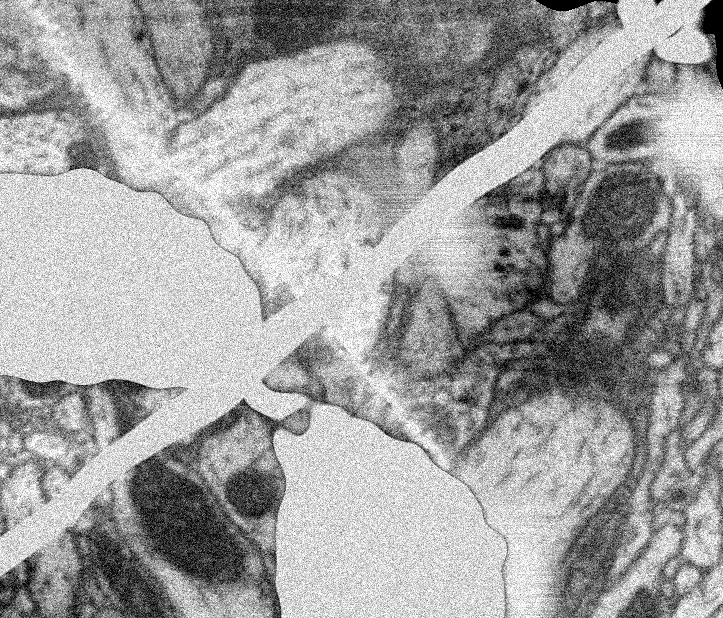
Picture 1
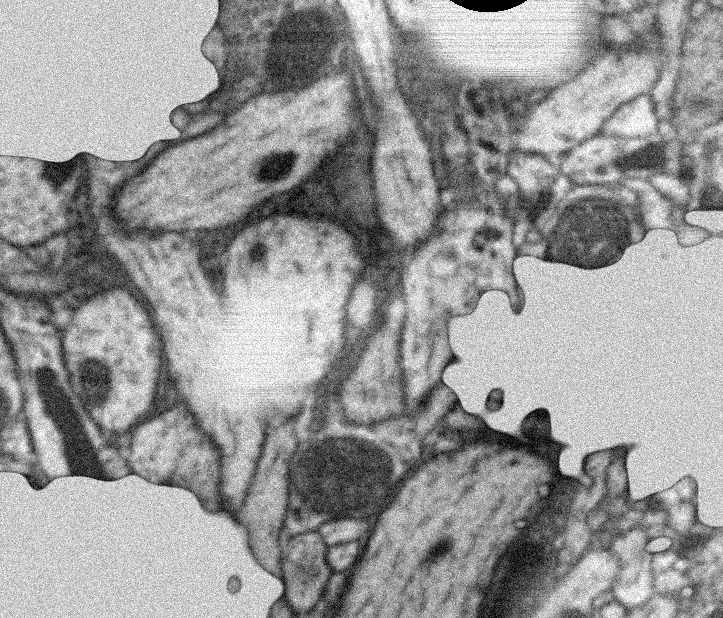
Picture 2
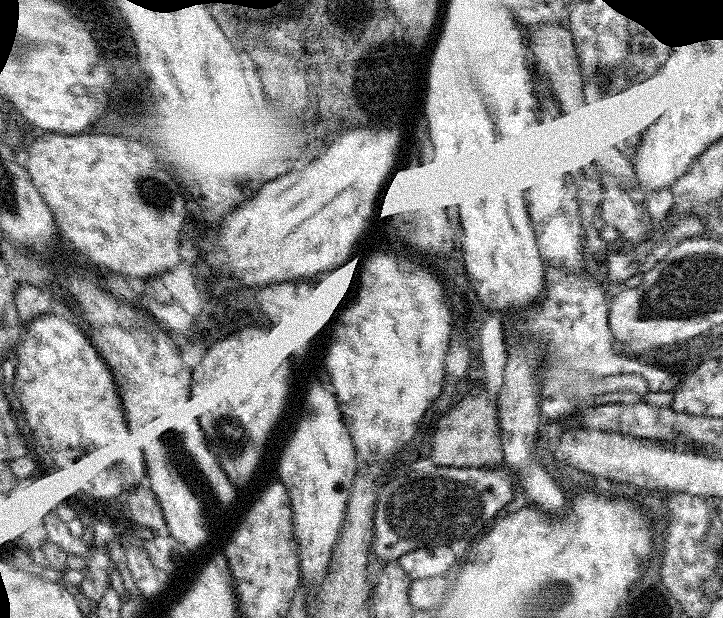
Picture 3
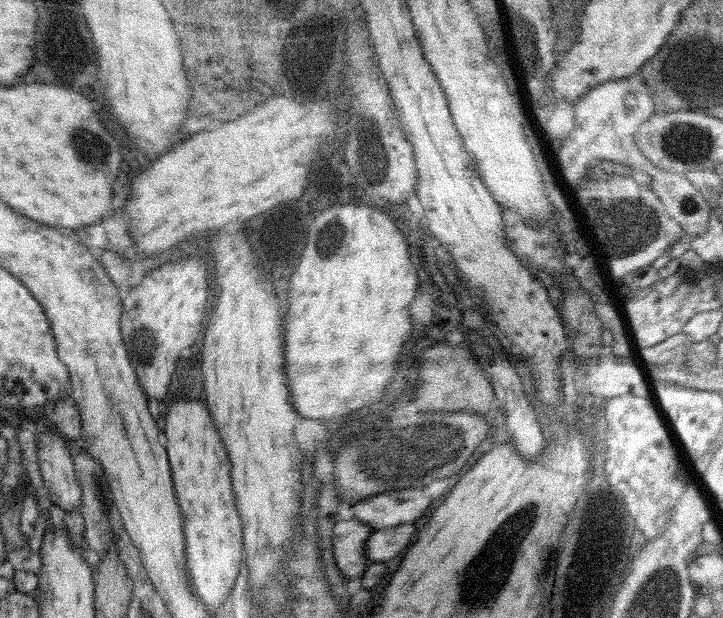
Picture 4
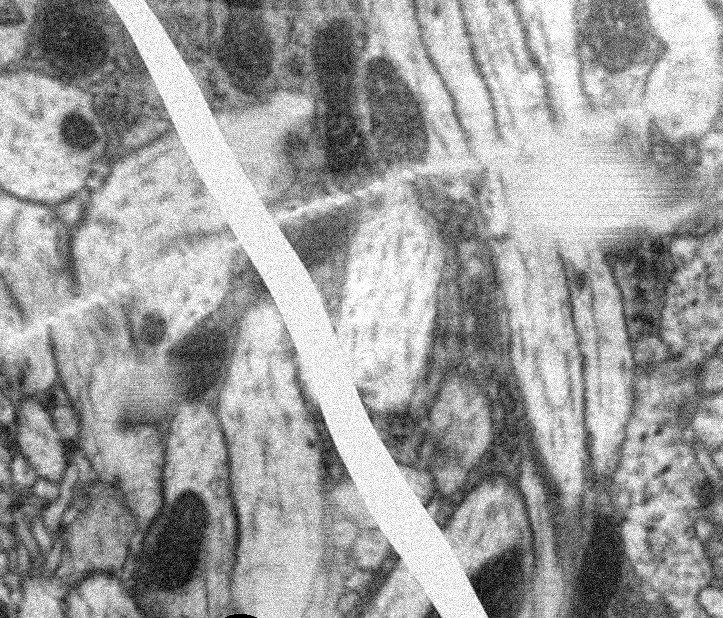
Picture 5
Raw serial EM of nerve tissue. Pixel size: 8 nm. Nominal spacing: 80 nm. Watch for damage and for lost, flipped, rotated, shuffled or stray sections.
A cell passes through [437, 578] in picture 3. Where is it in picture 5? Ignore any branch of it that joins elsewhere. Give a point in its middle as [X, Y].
[372, 548]

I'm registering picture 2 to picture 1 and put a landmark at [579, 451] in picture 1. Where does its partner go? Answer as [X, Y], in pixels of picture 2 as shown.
[514, 480]

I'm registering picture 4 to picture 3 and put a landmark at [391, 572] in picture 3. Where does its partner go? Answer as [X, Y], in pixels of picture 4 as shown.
[354, 523]

